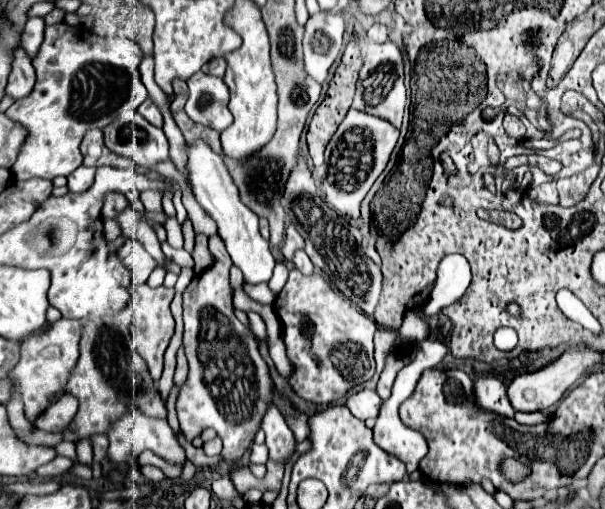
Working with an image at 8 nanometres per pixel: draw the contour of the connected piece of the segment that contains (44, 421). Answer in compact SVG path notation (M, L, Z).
M65 393L53 407L49 407L37 421L35 427L49 433L61 433L69 427L77 413L77 397Z

